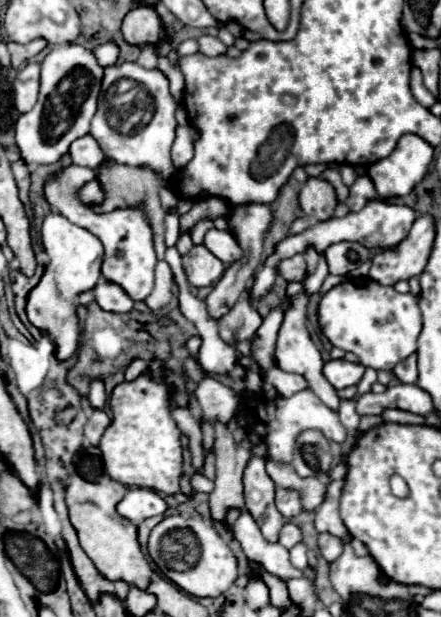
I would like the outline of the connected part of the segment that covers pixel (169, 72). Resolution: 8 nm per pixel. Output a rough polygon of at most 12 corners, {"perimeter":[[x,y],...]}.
{"perimeter":[[159,57],[157,65],[171,83],[177,103],[183,103],[185,81],[179,67],[173,67],[167,57]]}

